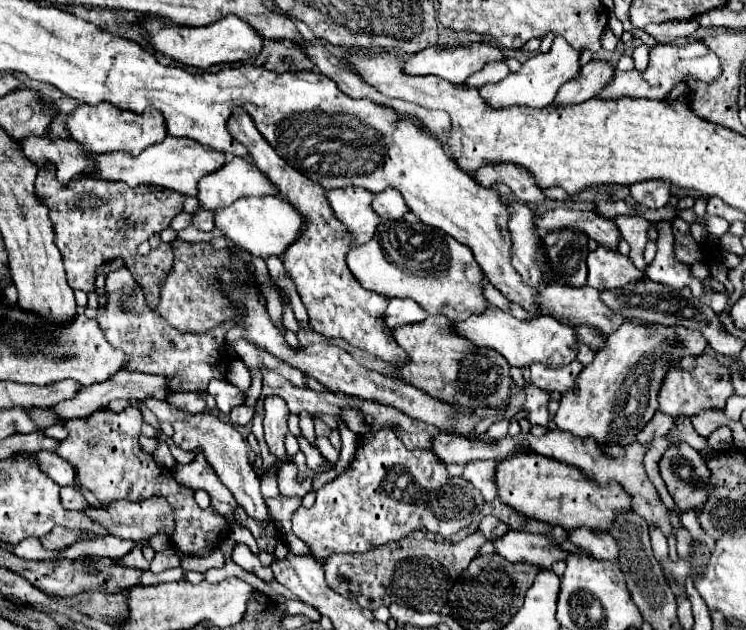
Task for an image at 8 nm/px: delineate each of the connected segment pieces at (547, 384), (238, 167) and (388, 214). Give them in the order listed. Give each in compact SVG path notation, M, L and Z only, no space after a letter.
M572 362L568 366L558 366L558 368L550 368L550 366L542 366L542 364L532 364L530 372L532 372L532 384L538 386L540 390L552 392L566 392L574 386L576 376L580 374L582 364L580 362Z
M234 156L232 162L200 180L198 200L205 210L230 206L244 196L276 196L276 186L244 158Z
M386 190L382 194L376 194L372 208L378 216L386 220L400 220L408 212L408 206L404 206L404 198L398 190Z

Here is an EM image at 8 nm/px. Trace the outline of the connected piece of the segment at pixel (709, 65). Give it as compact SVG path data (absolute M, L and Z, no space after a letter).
M690 42L690 44L656 44L650 50L650 64L644 72L638 70L630 70L630 72L616 72L614 80L610 82L608 88L604 88L598 96L602 98L622 98L622 96L630 96L630 98L666 98L668 92L682 82L682 76L694 76L702 82L712 82L720 76L720 60L718 56L706 48L700 42Z

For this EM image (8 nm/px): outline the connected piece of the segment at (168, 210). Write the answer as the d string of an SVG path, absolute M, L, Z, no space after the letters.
M42 166L38 170L38 178L36 178L36 198L40 198L40 202L44 202L44 206L50 208L48 216L54 226L54 242L62 254L66 274L68 274L68 284L72 290L94 292L96 290L96 284L94 284L96 268L104 262L120 258L124 262L124 266L128 266L128 270L132 270L132 276L136 278L138 286L142 286L144 298L148 298L148 306L152 306L152 310L158 308L160 290L168 276L168 270L172 270L174 254L172 254L172 250L152 250L148 256L140 256L136 252L136 248L138 248L138 244L148 240L150 234L166 230L170 226L172 218L182 212L182 206L184 206L182 194L164 190L160 186L130 188L124 182L114 182L114 180L108 182L108 180L100 180L100 178L90 178L86 174L72 178L72 182L68 182L68 184L62 184L62 182L58 182L56 174L52 174L52 166Z

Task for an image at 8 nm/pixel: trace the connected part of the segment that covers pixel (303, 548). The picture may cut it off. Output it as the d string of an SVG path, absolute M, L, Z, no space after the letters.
M292 531L285 534L285 542L287 544L288 549L294 554L305 554L305 555L312 555L309 548L296 537Z

